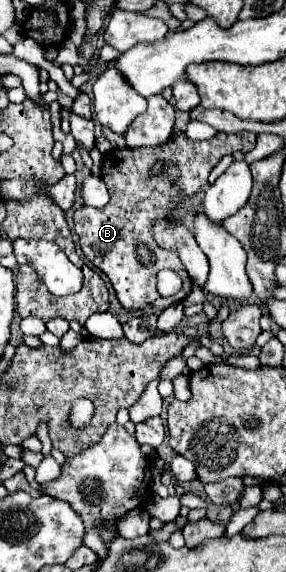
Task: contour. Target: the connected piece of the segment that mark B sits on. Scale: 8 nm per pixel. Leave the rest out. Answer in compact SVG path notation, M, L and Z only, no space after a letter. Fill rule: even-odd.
M217 133L207 141L191 141L185 135L179 135L173 137L167 145L157 149L155 147L123 149L123 151L113 149L105 155L101 179L109 187L111 201L103 209L95 207L77 209L73 213L75 221L73 229L79 237L85 257L109 277L115 295L125 309L137 311L153 307L153 311L159 313L169 305L183 301L189 295L193 281L187 277L185 267L181 265L177 253L157 249L151 235L153 223L157 219L169 217L169 213L177 207L177 203L183 197L189 197L197 193L203 185L207 185L207 177L211 169L221 161L221 157L251 151L255 145L255 137L257 137L255 133L233 133L233 135ZM155 161L163 161L165 167L161 175L151 177L149 169ZM161 269L173 269L183 277L183 289L177 295L165 299L159 297L155 289L157 281L155 275Z

